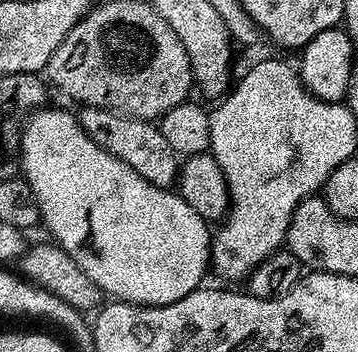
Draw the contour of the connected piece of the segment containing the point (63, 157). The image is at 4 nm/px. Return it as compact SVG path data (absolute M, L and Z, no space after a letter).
M44 105L27 116L27 121L23 125L23 133L19 137L17 152L22 178L26 179L29 189L37 201L39 218L43 226L47 228L48 236L62 251L69 253L69 257L73 257L73 261L77 261L77 265L81 265L81 273L85 273L85 277L89 277L89 281L93 281L99 286L104 296L111 298L112 295L115 299L124 299L124 304L137 307L164 307L173 301L181 301L181 297L196 290L204 282L204 280L202 281L203 274L209 271L209 248L213 235L209 230L208 220L203 219L201 213L197 213L197 209L193 209L193 205L185 202L174 190L158 187L145 181L145 177L141 177L141 173L129 169L129 165L125 165L125 161L113 157L104 147L97 145L97 141L90 139L85 133L85 129L81 129L79 120L74 114L70 115L69 112L62 111L59 107L51 106Z

